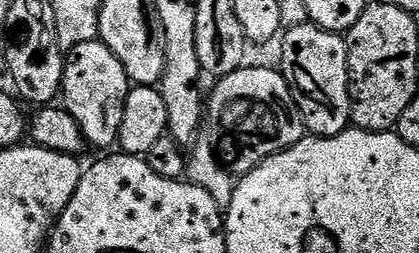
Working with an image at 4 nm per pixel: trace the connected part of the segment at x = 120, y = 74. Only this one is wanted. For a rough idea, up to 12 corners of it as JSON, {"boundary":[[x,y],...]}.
{"boundary":[[97,39],[67,54],[62,106],[85,144],[117,146],[132,82]]}

